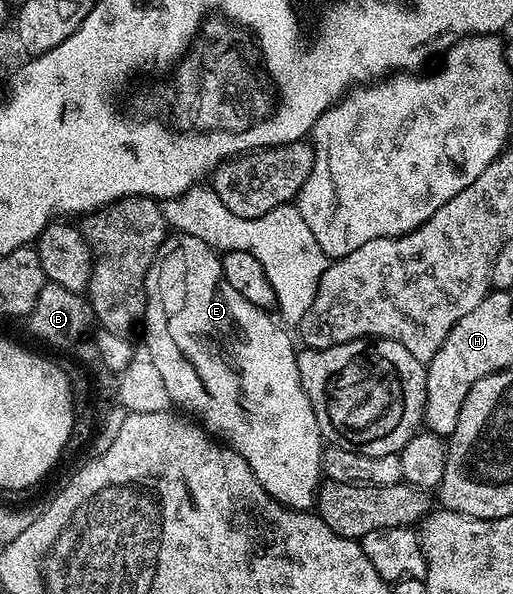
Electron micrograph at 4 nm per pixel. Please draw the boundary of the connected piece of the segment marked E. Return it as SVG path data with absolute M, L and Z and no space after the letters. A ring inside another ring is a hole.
M184 234L166 235L163 246L158 250L157 257L153 259L151 266L147 270L147 278L145 279L143 336L145 332L145 344L149 347L147 358L155 366L155 370L159 370L159 374L163 378L163 386L167 386L170 401L182 413L196 418L210 436L238 452L243 458L243 462L247 462L247 466L251 468L251 474L255 474L255 478L263 486L263 490L267 490L267 494L271 494L271 498L275 498L289 508L309 510L314 507L317 489L323 483L323 469L321 467L323 441L321 431L317 425L315 410L311 410L311 402L301 385L301 375L297 365L298 349L293 348L292 338L284 332L286 329L276 319L273 321L269 315L270 313L266 309L247 302L247 298L243 298L243 294L239 294L239 290L235 290L235 286L231 286L231 282L227 282L227 278L221 269L221 256L210 244L194 236Z

